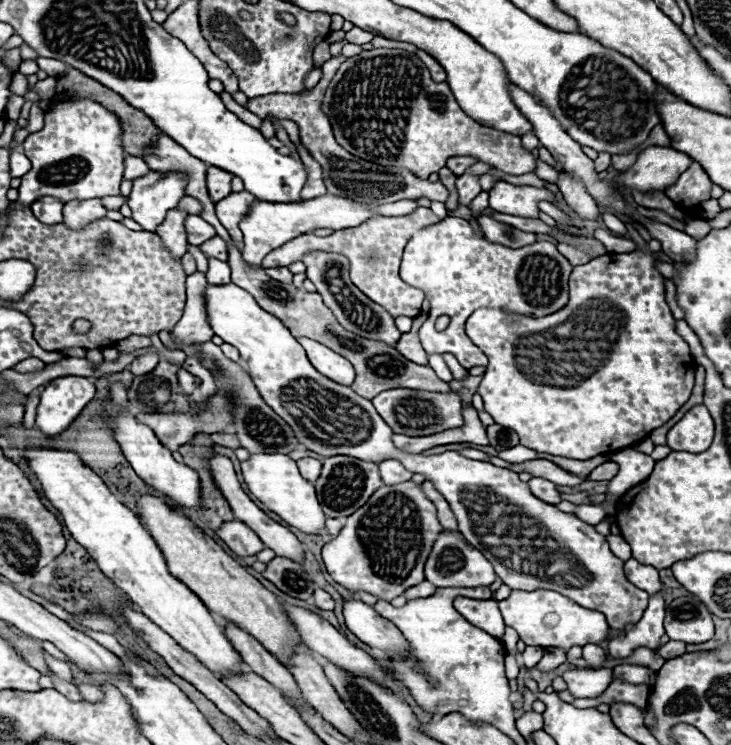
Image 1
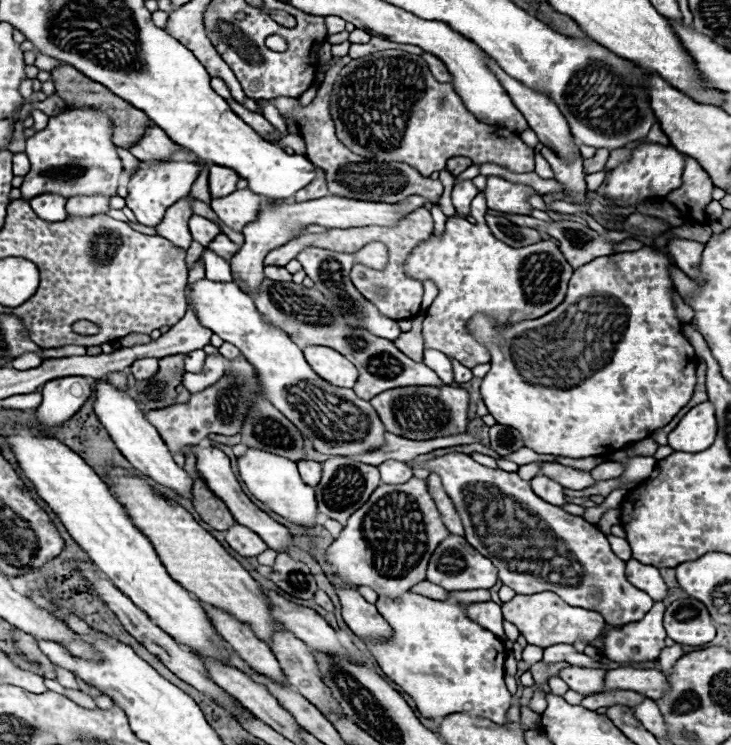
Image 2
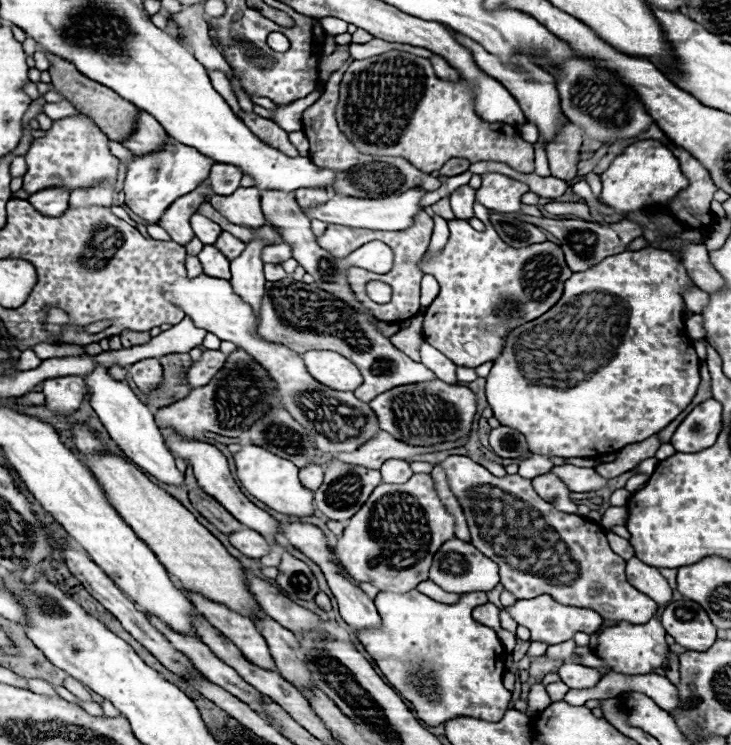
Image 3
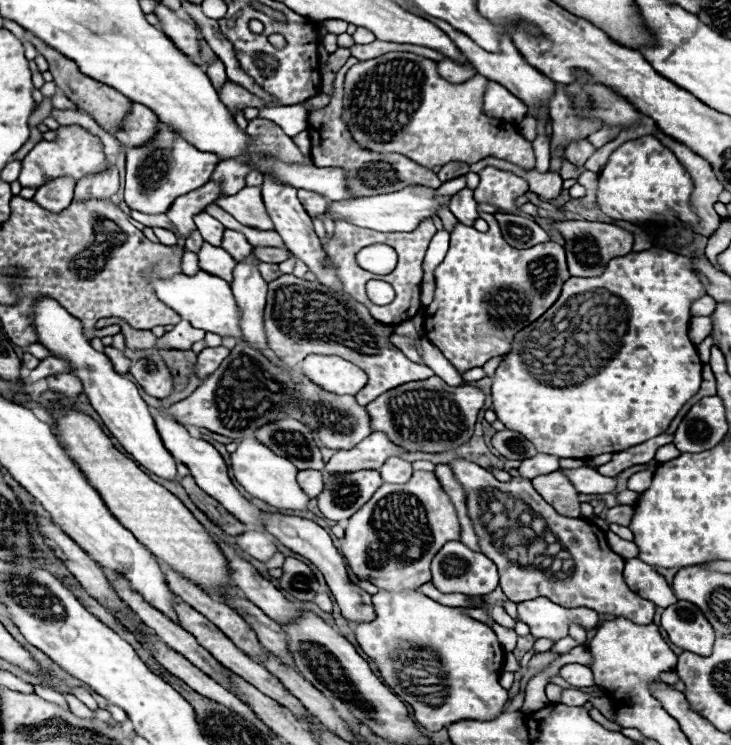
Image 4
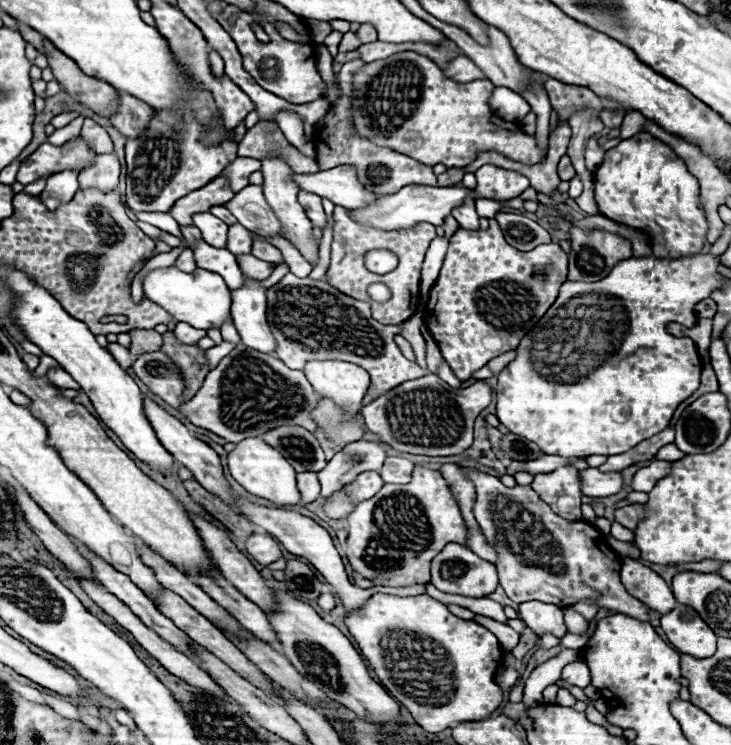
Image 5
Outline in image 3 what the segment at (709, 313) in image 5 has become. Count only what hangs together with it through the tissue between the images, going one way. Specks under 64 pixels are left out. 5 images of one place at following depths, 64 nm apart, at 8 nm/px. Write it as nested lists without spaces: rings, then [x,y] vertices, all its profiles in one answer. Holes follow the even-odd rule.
[[[692,288],[684,294],[684,300],[686,300],[686,308],[692,312],[692,314],[700,314],[702,308],[706,308],[706,302],[710,300],[710,296],[698,288]]]

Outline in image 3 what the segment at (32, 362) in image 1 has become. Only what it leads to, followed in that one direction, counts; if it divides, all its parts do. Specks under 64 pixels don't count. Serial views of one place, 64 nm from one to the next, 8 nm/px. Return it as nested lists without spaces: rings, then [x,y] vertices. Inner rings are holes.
[[[24,350],[24,352],[20,354],[18,362],[16,362],[16,368],[18,368],[18,370],[32,370],[32,368],[36,368],[40,362],[42,362],[42,360],[40,360],[32,350]]]

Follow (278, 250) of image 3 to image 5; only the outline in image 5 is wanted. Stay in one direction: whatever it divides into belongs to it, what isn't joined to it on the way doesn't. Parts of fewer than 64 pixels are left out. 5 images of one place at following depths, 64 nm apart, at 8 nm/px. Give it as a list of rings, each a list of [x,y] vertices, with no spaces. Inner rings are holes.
[[[258,238],[254,240],[252,244],[252,254],[264,262],[272,262],[272,264],[278,264],[282,260],[282,254],[278,252],[278,248],[274,248],[272,244],[268,244],[266,240]]]

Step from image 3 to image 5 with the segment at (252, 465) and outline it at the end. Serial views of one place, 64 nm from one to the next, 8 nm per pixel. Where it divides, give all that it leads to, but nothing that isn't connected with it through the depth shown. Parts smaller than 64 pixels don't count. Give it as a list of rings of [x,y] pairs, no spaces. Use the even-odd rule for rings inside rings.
[[[244,438],[228,452],[228,470],[232,478],[244,486],[250,494],[272,500],[276,504],[300,504],[300,494],[296,490],[296,472],[282,458],[278,450],[268,446],[262,438]]]

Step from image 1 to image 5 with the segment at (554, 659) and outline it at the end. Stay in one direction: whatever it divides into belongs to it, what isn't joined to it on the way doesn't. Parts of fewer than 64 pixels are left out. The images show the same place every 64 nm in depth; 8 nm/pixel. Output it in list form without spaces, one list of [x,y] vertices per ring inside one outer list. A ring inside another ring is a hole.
[[[586,630],[582,636],[580,636],[580,634],[570,634],[570,632],[568,632],[568,634],[560,640],[560,646],[562,646],[562,648],[572,648],[572,650],[578,650],[578,648],[586,646],[588,638],[590,638],[590,632],[588,632],[588,630]]]

